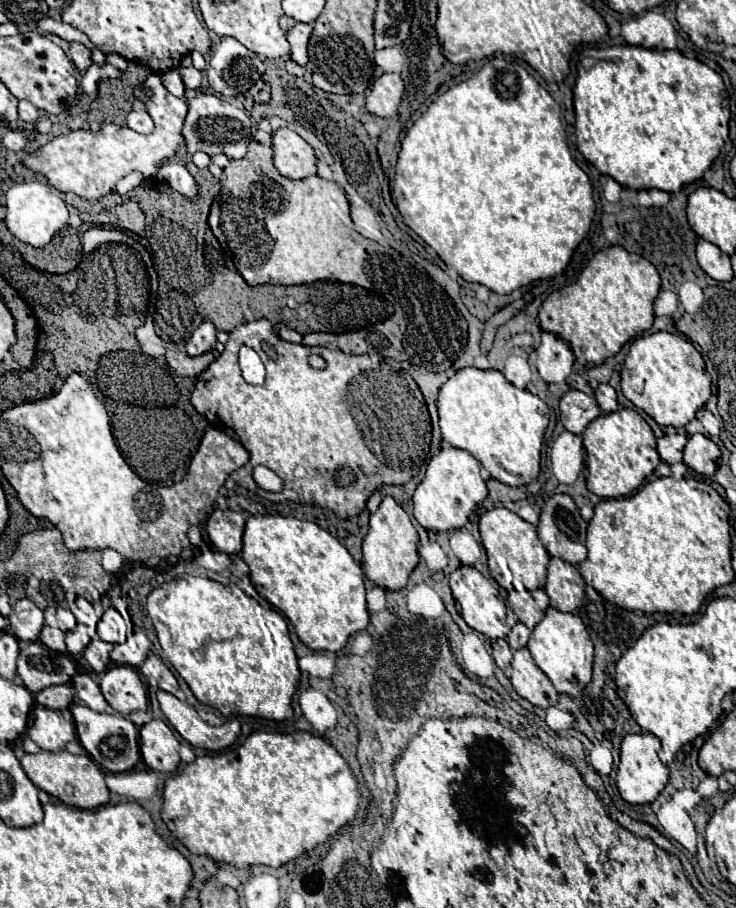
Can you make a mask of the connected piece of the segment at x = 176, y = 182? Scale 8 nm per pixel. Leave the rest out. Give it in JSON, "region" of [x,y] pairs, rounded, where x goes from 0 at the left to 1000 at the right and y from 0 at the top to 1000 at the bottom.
{"region":[[[221,180],[216,184],[213,197],[219,202],[227,202],[230,206],[235,206],[240,213],[246,213],[249,217],[254,217],[254,221],[265,221],[270,215],[270,204],[262,197],[262,193],[254,188],[251,182],[246,180]]]}

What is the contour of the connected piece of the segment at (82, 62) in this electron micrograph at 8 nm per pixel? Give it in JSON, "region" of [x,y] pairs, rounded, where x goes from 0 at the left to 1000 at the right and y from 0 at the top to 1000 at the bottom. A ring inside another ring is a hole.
{"region":[[[96,47],[94,63],[96,63],[96,67],[102,69],[102,74],[105,74],[107,78],[118,78],[121,72],[124,72],[124,58],[121,58],[121,54],[118,54],[115,50],[110,50],[110,47]]]}

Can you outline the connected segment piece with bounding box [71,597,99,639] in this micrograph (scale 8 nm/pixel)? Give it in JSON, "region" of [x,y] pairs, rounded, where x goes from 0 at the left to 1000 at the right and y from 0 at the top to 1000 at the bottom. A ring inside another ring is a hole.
{"region":[[[105,659],[103,666],[106,671],[96,671],[101,676],[105,688],[115,688],[121,695],[121,704],[124,704],[124,699],[130,699],[130,689],[135,684],[135,678],[129,675],[128,669],[114,659]]]}

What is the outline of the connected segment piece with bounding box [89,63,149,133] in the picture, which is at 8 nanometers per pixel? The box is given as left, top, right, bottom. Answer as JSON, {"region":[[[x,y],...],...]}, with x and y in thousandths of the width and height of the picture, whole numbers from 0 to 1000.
{"region":[[[175,69],[164,87],[145,87],[135,94],[135,107],[121,118],[121,143],[130,146],[137,135],[170,138],[173,124],[181,118],[181,96],[186,96],[202,76],[186,69]]]}

